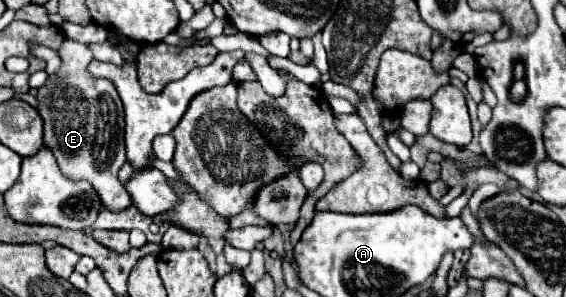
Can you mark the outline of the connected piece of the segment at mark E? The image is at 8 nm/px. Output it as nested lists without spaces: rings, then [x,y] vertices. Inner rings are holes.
[[[65,40],[59,56],[59,72],[49,76],[49,80],[39,88],[37,94],[37,110],[45,124],[45,146],[55,154],[63,176],[89,182],[109,212],[121,212],[133,202],[117,178],[117,172],[125,162],[125,120],[119,94],[115,86],[111,86],[111,82],[101,82],[87,74],[87,64],[93,60],[89,46]],[[99,112],[101,128],[97,138]]]

